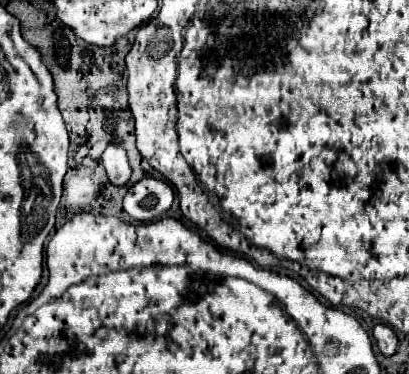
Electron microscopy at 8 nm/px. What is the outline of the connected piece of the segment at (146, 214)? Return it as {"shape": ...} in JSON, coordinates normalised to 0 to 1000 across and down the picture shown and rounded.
{"shape":[[[350,476],[315,503],[301,556],[335,594],[374,594],[418,556],[423,529],[423,503],[408,487]]]}

